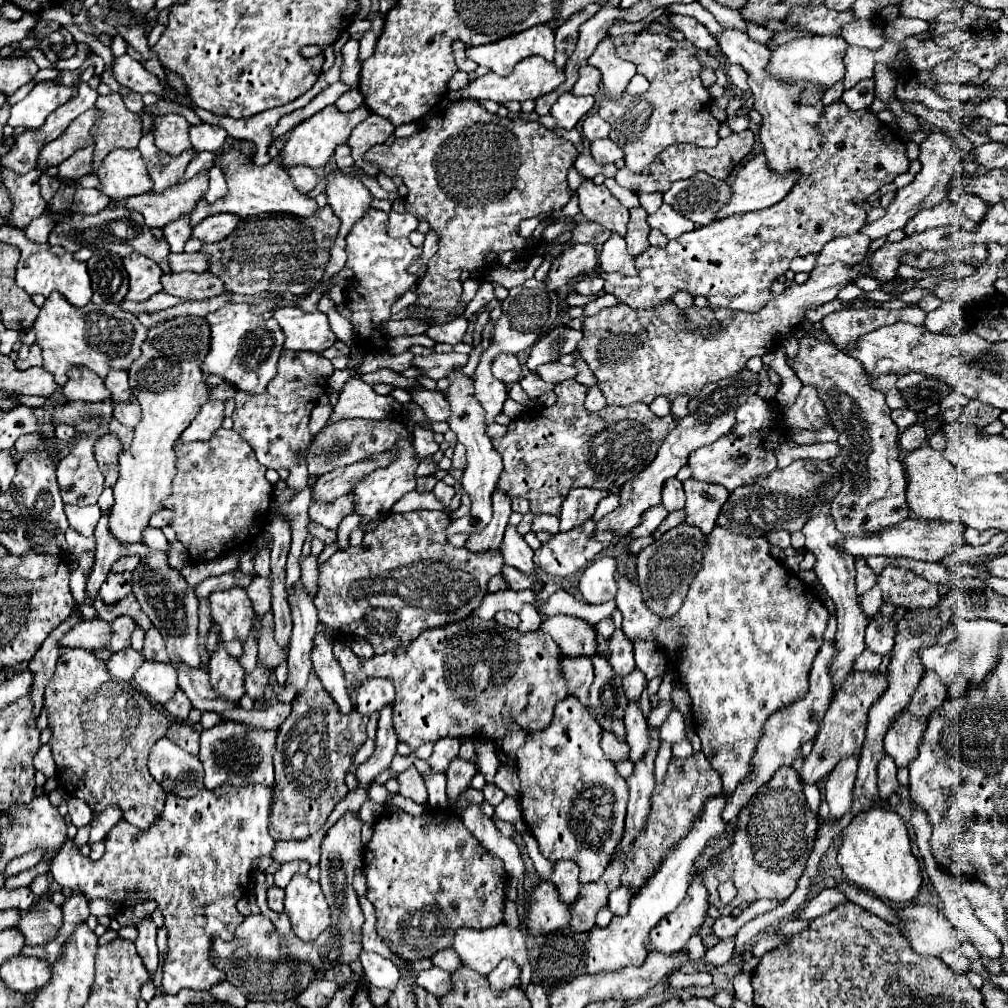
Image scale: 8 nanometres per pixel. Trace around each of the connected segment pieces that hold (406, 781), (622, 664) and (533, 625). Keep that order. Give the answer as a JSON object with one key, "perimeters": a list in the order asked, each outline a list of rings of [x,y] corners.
{"perimeters":[[[[415,767],[407,769],[405,773],[401,773],[397,777],[399,785],[401,785],[401,795],[407,799],[413,799],[417,803],[427,803],[427,789],[425,789],[425,781],[423,777],[417,773]]],[[[617,629],[617,631],[613,633],[613,637],[611,637],[609,649],[611,649],[609,663],[611,663],[613,671],[615,671],[619,677],[627,677],[627,675],[635,669],[633,643],[623,635],[621,629]]],[[[525,605],[523,611],[519,613],[519,617],[521,617],[521,625],[519,625],[519,631],[521,631],[521,633],[533,633],[533,631],[537,631],[537,629],[541,627],[541,623],[543,623],[541,615],[539,615],[531,605]]]]}

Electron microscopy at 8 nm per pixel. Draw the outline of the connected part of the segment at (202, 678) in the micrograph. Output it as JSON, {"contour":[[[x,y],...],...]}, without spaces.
{"contour":[[[179,667],[177,669],[177,679],[179,679],[179,689],[185,691],[185,695],[189,697],[191,705],[195,709],[199,709],[201,713],[205,711],[217,711],[223,713],[235,705],[221,701],[219,697],[215,697],[215,691],[209,683],[209,675],[205,669],[191,669],[191,667]]]}

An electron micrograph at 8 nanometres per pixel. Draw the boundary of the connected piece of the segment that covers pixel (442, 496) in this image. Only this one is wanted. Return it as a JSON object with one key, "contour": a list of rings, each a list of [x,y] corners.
{"contour":[[[439,481],[439,483],[435,485],[435,489],[433,489],[433,495],[435,495],[443,505],[447,505],[447,507],[449,507],[449,501],[453,499],[455,489],[453,489],[453,487],[449,487],[449,485],[445,485],[443,481]]]}

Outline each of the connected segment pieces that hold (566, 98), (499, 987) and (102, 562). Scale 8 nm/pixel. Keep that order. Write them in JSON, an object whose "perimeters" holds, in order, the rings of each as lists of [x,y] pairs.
{"perimeters":[[[[563,93],[551,107],[551,115],[559,121],[559,127],[573,129],[577,121],[587,115],[593,107],[593,97],[575,97],[573,93]]],[[[503,959],[497,969],[489,975],[489,981],[491,981],[491,989],[493,991],[503,991],[507,987],[513,987],[513,985],[521,985],[521,969],[511,961],[511,959]]],[[[103,513],[97,529],[95,529],[95,539],[97,539],[97,555],[95,555],[95,565],[93,565],[93,573],[87,581],[87,593],[89,597],[95,595],[95,591],[101,587],[101,583],[105,581],[107,573],[111,571],[111,565],[115,563],[115,559],[123,557],[123,555],[138,554],[141,560],[147,555],[148,547],[144,543],[135,543],[132,545],[122,545],[115,543],[115,537],[109,531],[109,513]]]]}

